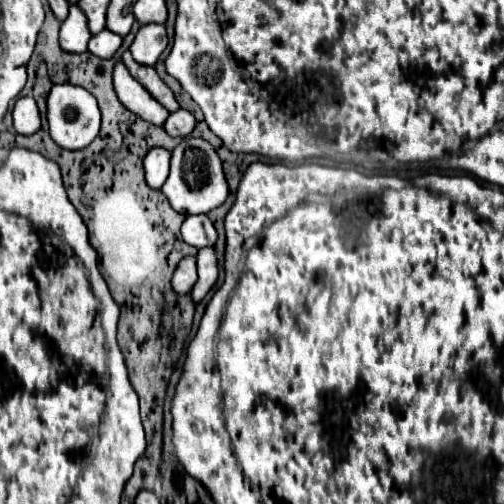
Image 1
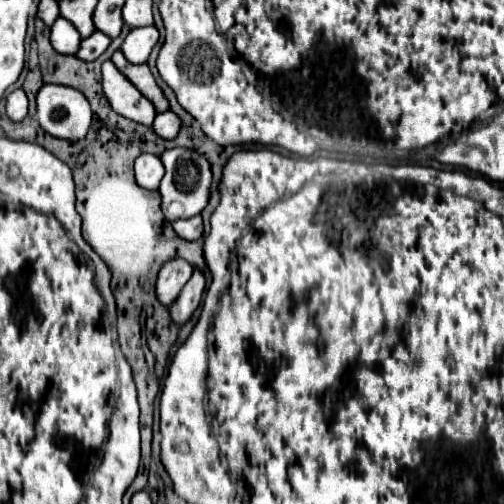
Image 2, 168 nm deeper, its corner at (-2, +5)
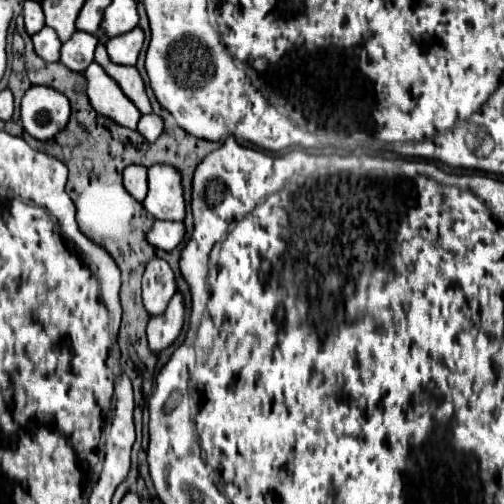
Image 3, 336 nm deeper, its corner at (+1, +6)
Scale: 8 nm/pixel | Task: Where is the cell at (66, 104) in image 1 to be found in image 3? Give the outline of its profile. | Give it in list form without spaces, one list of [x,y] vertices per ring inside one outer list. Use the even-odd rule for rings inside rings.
[[[31,86],[21,100],[21,126],[37,140],[49,140],[69,122],[69,100],[47,86]]]

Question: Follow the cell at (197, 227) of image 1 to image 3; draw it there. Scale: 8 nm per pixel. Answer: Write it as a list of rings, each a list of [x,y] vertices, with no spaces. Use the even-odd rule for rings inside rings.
[[[155,220],[151,230],[145,234],[147,242],[159,250],[173,250],[185,234],[185,226],[183,222],[165,222],[165,220]]]

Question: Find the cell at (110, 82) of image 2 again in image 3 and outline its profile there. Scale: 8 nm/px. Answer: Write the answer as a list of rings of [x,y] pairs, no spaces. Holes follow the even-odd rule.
[[[93,62],[83,74],[87,80],[87,98],[93,110],[97,110],[97,114],[101,116],[115,120],[125,128],[135,128],[141,114],[133,106],[133,102],[129,102],[129,98],[121,94],[121,88],[117,86],[117,82],[113,82],[105,74],[105,70],[97,66],[97,62]]]

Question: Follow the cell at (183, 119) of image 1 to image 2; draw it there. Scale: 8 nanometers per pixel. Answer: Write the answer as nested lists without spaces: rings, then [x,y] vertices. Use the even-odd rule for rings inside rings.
[[[164,111],[164,113],[158,113],[156,119],[154,119],[154,131],[162,137],[162,139],[174,139],[180,131],[180,117],[174,113],[174,111]]]

